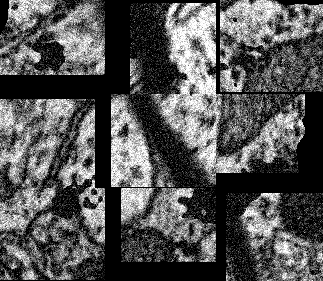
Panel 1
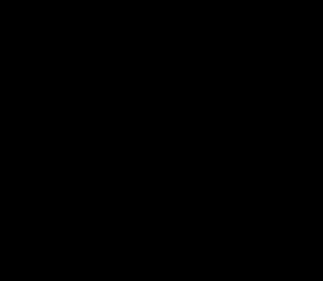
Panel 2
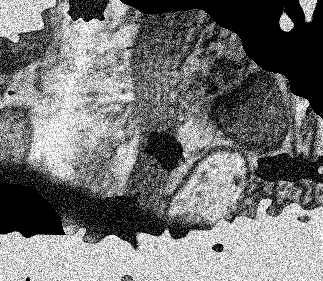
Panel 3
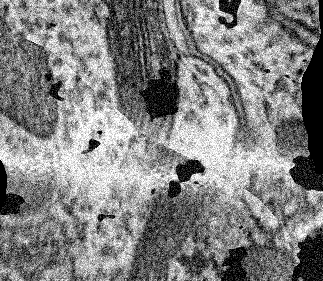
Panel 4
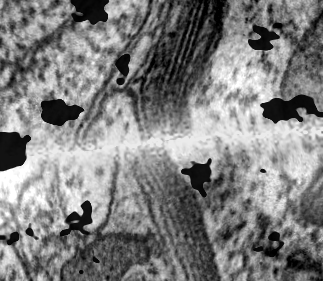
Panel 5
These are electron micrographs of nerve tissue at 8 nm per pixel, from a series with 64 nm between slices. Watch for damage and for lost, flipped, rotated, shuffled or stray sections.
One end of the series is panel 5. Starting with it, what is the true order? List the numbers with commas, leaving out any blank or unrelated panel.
5, 3, 1, 4

